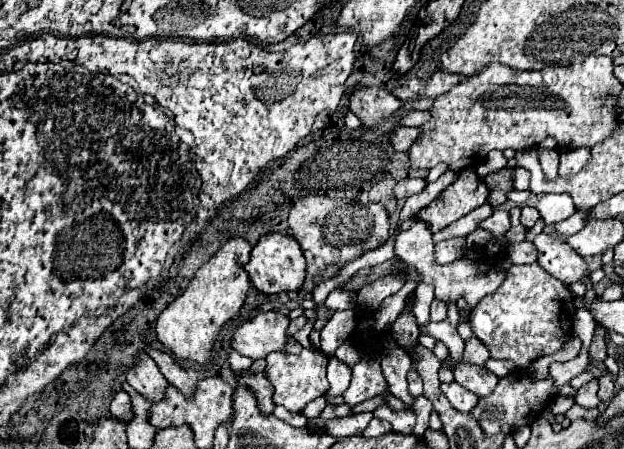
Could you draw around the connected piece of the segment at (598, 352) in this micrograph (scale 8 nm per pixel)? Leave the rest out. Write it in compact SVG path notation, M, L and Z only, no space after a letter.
M598 328L590 346L590 358L604 360L606 358L606 342L604 342L604 328Z

